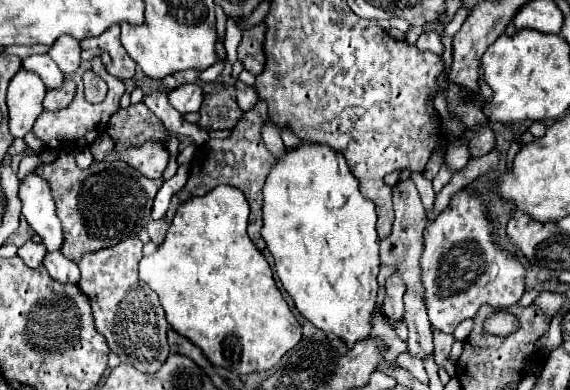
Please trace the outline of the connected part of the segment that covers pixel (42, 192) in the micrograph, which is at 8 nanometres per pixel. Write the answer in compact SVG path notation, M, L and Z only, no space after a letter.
M29 172L19 186L19 200L23 202L21 214L29 222L29 226L43 238L47 252L59 250L63 244L61 222L55 214L53 192L49 182L37 172Z

